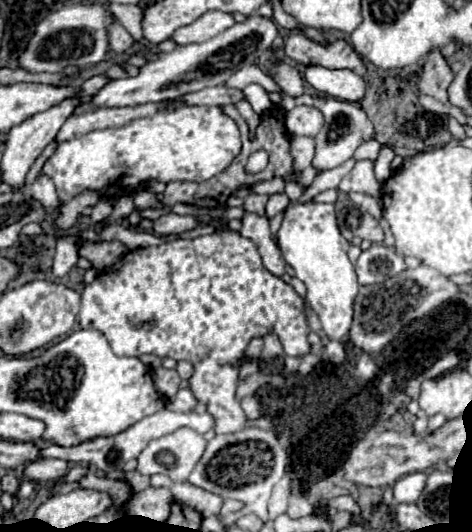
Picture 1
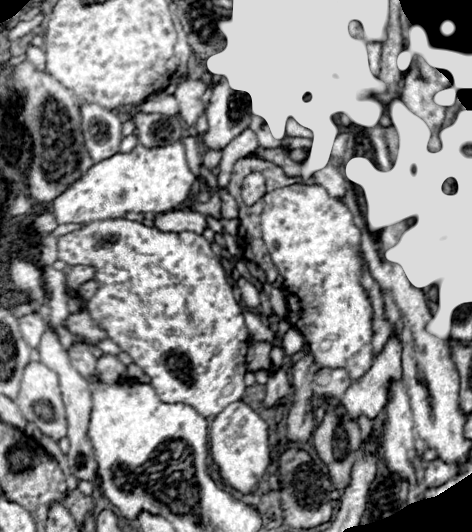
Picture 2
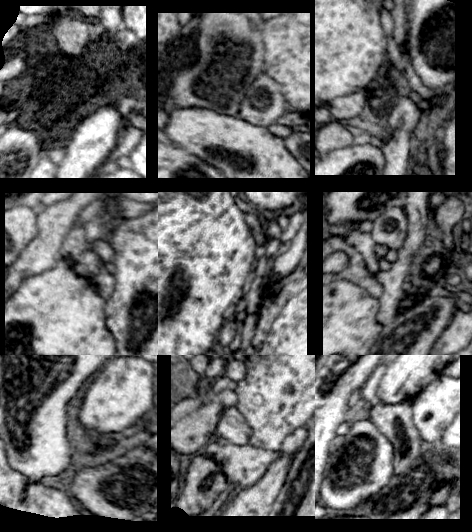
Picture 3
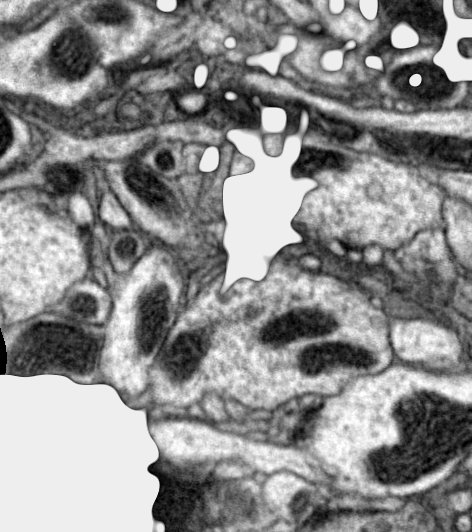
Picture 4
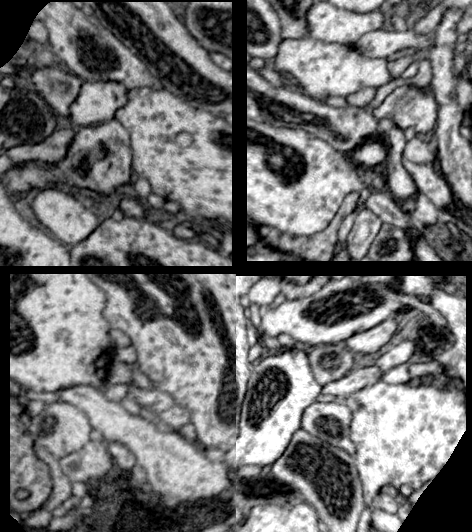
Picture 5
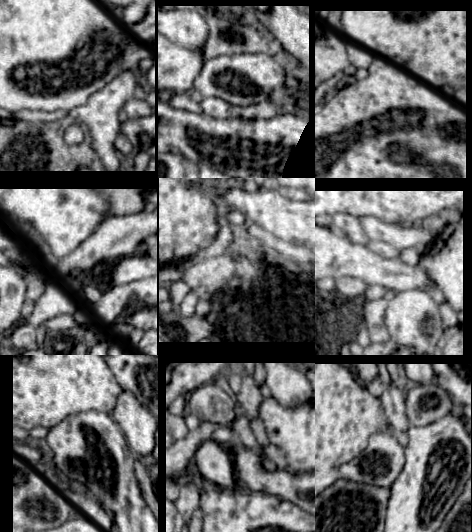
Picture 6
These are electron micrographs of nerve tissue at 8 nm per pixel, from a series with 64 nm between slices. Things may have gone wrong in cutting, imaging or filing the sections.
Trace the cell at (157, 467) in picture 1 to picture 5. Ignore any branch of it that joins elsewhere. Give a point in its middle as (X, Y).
(61, 429)

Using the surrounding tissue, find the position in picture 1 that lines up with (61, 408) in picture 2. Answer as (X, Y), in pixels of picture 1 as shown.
(162, 443)

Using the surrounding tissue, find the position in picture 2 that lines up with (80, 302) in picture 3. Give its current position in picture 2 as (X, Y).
(130, 398)

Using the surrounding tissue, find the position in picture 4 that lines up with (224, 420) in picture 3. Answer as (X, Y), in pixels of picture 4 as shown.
(426, 254)

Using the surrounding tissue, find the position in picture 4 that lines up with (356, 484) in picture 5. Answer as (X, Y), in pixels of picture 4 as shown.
(20, 330)

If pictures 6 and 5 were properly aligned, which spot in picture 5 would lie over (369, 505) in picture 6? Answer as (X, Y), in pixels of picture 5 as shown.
(311, 454)

